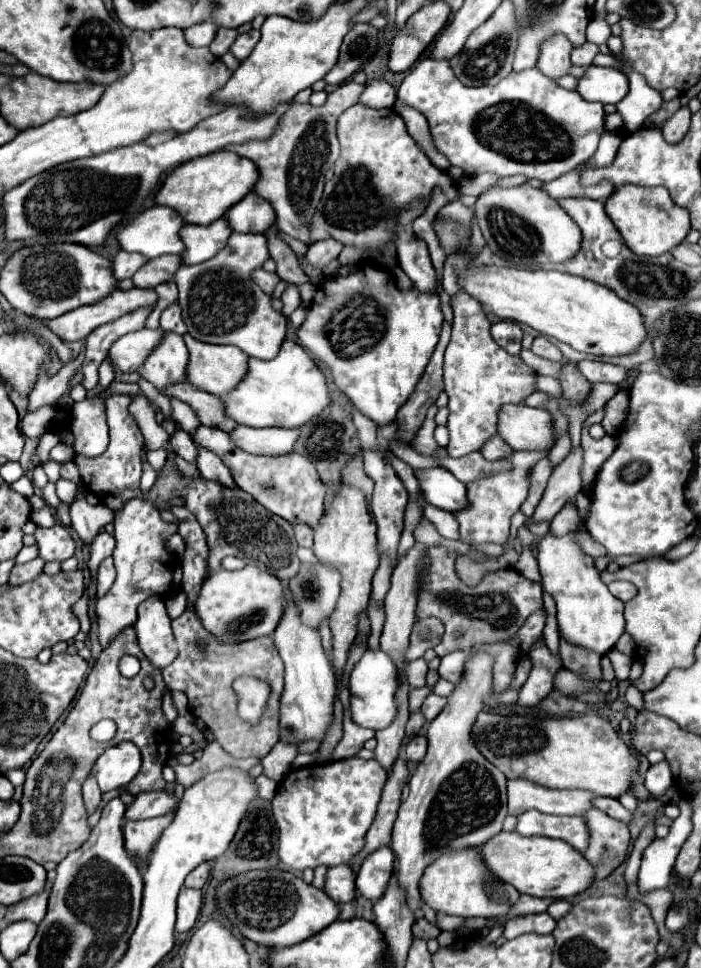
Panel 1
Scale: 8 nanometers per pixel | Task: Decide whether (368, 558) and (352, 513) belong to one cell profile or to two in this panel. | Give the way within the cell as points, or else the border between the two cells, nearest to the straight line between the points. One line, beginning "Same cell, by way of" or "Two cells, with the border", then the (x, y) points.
Same cell, by way of (360, 536)

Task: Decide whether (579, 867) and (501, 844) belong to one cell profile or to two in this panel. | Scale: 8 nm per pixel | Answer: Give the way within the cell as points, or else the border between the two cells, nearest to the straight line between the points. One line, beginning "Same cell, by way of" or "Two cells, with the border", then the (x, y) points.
Same cell, by way of (552, 870)

